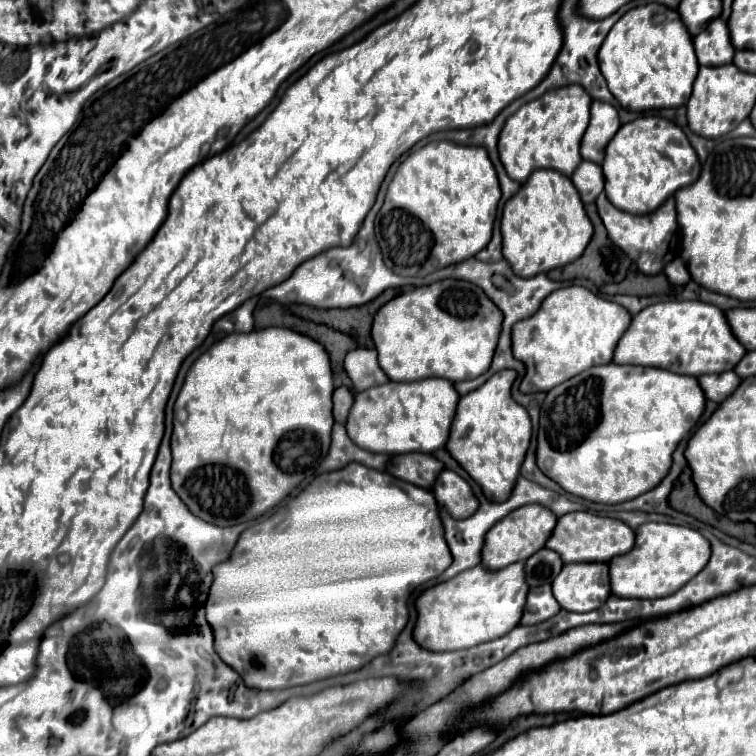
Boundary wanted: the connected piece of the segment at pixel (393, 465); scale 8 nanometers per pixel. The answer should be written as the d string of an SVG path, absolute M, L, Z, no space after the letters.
M428 453L394 455L386 467L388 473L400 477L402 481L412 481L412 485L420 485L424 489L432 489L442 469L444 469L444 463Z

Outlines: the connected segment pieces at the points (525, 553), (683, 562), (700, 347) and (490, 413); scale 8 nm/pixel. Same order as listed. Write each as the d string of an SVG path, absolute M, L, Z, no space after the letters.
M524 505L516 509L516 513L504 517L504 521L500 521L500 525L494 525L492 533L488 533L488 541L484 545L484 565L488 569L500 569L516 561L526 561L532 557L532 553L540 551L546 545L556 523L558 517L544 505Z
M644 523L636 529L634 549L608 563L612 573L612 593L638 599L668 597L696 577L704 565L708 565L710 557L710 541L700 531L670 523Z
M666 301L666 303L654 303L642 309L638 315L632 317L632 325L624 333L624 337L618 343L618 349L614 353L614 363L620 365L644 365L644 367L662 367L674 373L722 373L732 371L740 357L746 355L746 349L736 341L728 319L722 309L716 305L704 303L704 301Z
M512 369L492 375L482 387L464 395L456 409L452 437L446 449L468 471L492 501L506 501L520 477L520 465L532 439L532 421L522 405L512 399L512 383L518 373Z

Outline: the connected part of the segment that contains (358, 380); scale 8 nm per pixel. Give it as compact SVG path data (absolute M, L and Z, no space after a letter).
M354 349L346 355L346 371L354 383L354 391L366 391L376 385L384 385L390 379L378 365L376 349Z

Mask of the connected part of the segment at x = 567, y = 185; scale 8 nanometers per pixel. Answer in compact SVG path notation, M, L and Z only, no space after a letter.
M538 169L522 189L506 201L502 211L502 255L520 277L534 277L576 261L594 235L592 221L580 193L568 175L554 169Z

